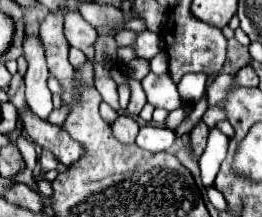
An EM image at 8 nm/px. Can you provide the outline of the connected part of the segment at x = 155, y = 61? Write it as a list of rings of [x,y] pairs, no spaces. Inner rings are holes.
[[[156,54],[152,60],[150,60],[150,70],[154,74],[164,74],[168,72],[168,56],[166,54]]]

